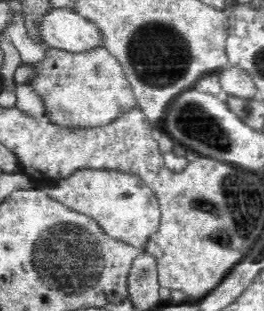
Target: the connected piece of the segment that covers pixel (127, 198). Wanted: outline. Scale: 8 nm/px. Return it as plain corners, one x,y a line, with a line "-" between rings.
83,170
66,181
52,181
41,186
49,196
73,211
99,224
107,237
139,251
149,251
154,235
162,227
162,207
151,190
139,178
107,171

